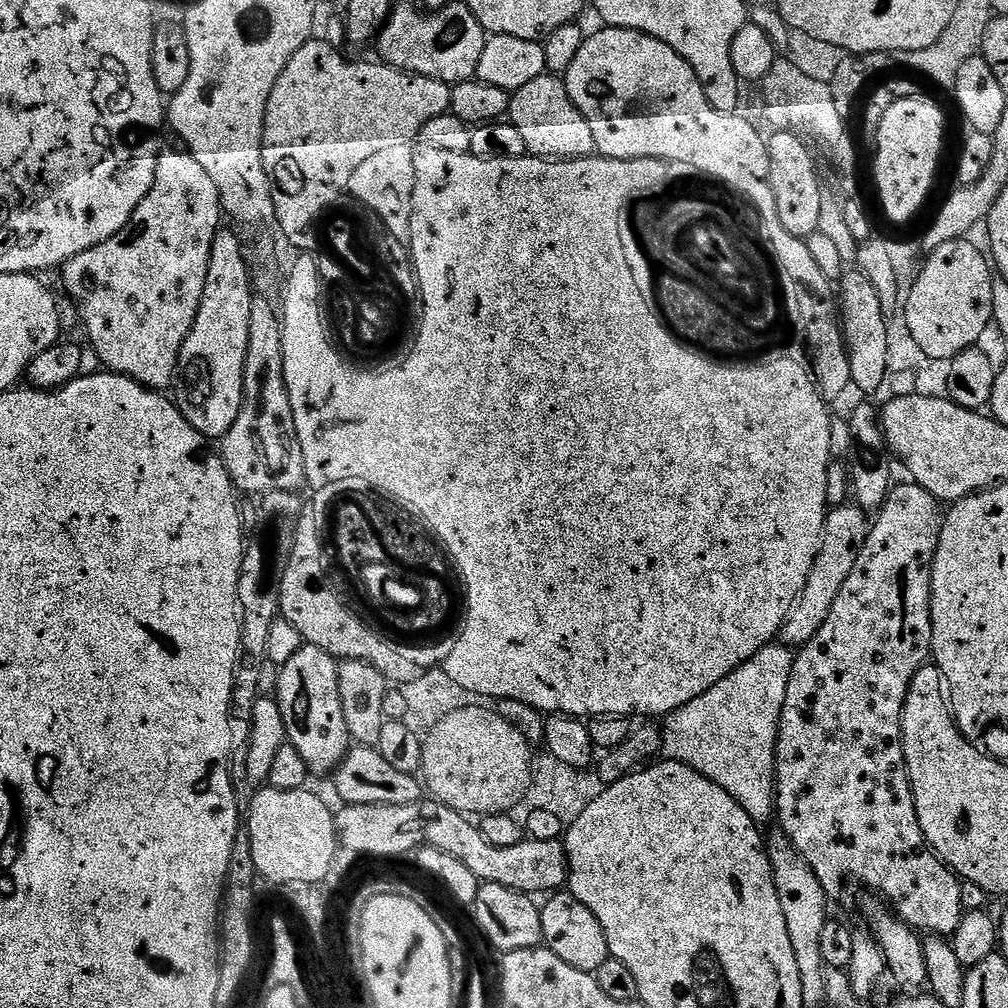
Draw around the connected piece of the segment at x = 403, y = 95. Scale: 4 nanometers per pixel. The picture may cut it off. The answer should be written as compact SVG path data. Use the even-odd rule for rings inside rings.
M313 38L304 43L302 50L298 50L290 62L286 62L286 70L282 70L278 82L274 82L264 119L262 166L270 182L278 229L294 247L300 248L296 250L301 253L317 251L316 227L321 223L317 212L335 200L340 184L348 180L348 172L352 172L368 152L380 152L383 148L405 142L417 143L422 126L426 126L430 118L445 115L450 109L452 89L441 80L415 76L413 72L391 68L383 62L375 63L355 64L334 45ZM348 120L356 120L356 128L352 128Z

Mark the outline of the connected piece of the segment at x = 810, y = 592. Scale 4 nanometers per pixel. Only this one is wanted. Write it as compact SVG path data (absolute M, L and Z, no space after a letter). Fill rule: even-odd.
M857 506L835 508L824 517L824 536L820 540L820 553L810 570L810 578L806 578L806 586L796 599L796 604L790 610L778 637L779 643L793 650L799 650L809 644L818 634L818 630L822 630L830 614L830 606L834 606L838 590L846 586L846 578L850 578L850 570L854 570L854 562L858 562L858 554L868 537L870 516L867 511Z

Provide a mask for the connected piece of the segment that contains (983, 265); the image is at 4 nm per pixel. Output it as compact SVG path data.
M971 239L955 240L938 246L927 257L924 269L916 276L912 289L907 289L902 304L902 319L910 326L910 334L930 358L952 361L967 348L979 345L988 324L993 323L990 260L971 244Z

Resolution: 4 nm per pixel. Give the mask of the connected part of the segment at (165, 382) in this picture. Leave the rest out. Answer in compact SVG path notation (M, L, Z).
M186 150L179 151L159 153L154 186L150 186L150 194L142 198L126 227L97 248L70 258L58 272L64 279L65 290L76 299L76 312L88 331L97 358L104 363L101 365L117 376L129 376L153 390L173 387L176 369L180 367L180 351L186 334L194 326L202 290L206 290L214 238L222 228L218 186L214 186L198 158Z

